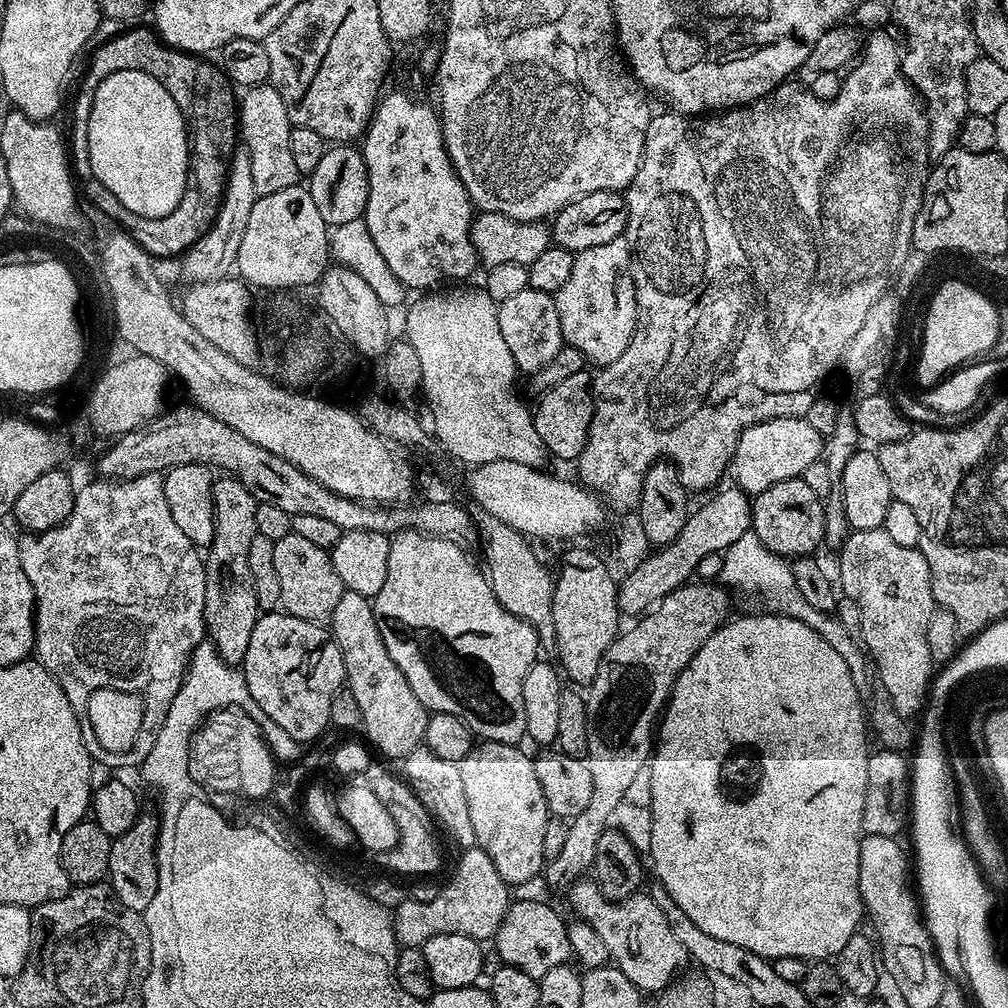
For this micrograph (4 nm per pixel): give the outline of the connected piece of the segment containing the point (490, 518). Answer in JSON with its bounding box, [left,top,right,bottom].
[471,506,555,641]

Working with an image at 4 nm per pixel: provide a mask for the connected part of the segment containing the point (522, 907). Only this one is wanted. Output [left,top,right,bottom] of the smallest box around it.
[494,900,572,977]

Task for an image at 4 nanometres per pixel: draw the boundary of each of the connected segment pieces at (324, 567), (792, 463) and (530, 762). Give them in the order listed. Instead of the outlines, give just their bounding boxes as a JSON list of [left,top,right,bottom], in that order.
[[274,532,345,625],[730,416,825,494],[459,742,550,886]]

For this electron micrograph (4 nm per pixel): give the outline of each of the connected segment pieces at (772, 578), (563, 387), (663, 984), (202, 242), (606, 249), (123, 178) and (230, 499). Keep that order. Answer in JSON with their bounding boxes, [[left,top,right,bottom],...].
[[718,530,871,696],[532,371,594,461],[567,878,688,994],[183,146,256,281],[555,236,636,369],[86,66,190,220],[204,478,262,666]]

